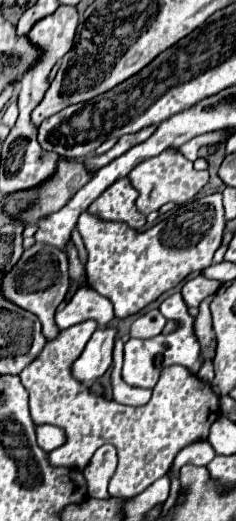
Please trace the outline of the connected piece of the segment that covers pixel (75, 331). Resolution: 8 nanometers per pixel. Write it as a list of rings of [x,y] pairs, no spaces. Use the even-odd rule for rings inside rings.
[[[86,319],[68,329],[60,329],[52,341],[46,341],[40,357],[22,371],[22,383],[30,391],[30,413],[34,425],[50,423],[66,433],[66,443],[48,453],[50,463],[54,467],[80,471],[90,461],[92,451],[108,441],[118,449],[118,469],[110,479],[108,493],[112,497],[132,499],[168,473],[176,453],[186,443],[208,437],[208,429],[218,417],[219,397],[212,393],[208,383],[200,381],[180,365],[161,371],[152,399],[142,407],[120,405],[90,393],[86,385],[72,377],[70,367],[96,327],[98,323],[94,319]],[[144,453],[154,453],[154,459],[146,461]]]

